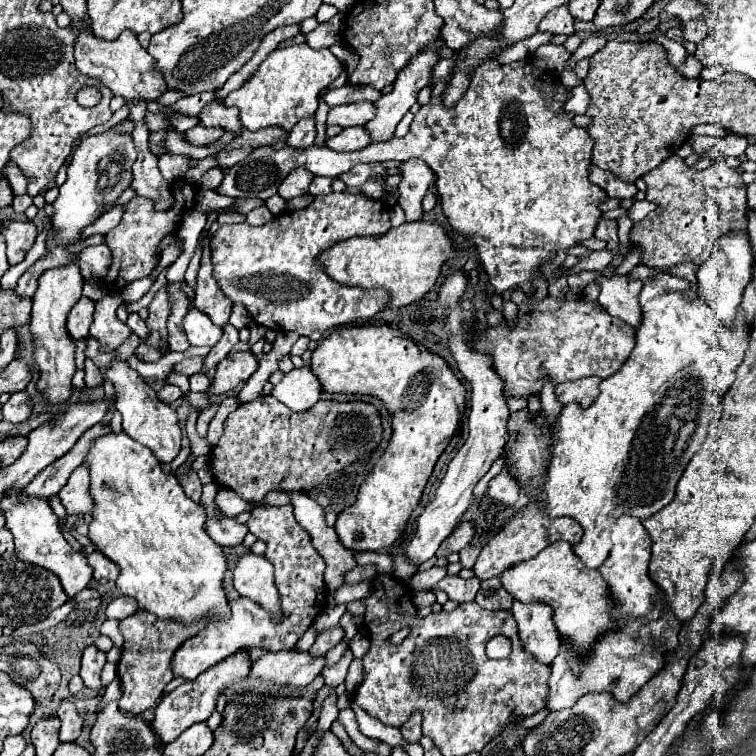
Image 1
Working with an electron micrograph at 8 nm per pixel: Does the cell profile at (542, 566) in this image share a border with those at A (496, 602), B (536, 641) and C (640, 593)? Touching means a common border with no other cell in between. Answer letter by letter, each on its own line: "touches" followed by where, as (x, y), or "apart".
A: touches (505, 588)
B: touches (551, 614)
C: touches (611, 595)

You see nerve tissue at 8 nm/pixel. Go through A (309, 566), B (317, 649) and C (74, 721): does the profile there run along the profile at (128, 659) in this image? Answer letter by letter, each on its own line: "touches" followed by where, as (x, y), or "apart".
A: touches (179, 647)
B: apart
C: apart

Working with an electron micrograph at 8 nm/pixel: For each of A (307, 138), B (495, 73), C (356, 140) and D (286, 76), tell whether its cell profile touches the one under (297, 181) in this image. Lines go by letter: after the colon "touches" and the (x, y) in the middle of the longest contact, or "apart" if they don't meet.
A: apart
B: touches (293, 169)
C: apart
D: apart

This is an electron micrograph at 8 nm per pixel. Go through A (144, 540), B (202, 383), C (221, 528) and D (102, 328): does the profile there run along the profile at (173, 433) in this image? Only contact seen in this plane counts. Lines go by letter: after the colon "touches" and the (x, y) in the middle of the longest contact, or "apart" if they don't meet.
A: touches (143, 445)
B: apart
C: apart
D: touches (99, 345)

